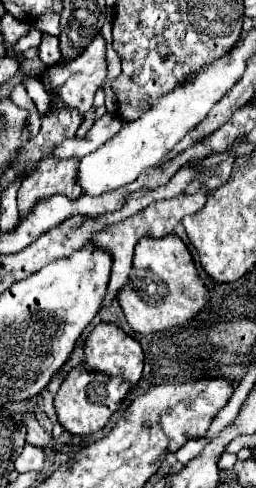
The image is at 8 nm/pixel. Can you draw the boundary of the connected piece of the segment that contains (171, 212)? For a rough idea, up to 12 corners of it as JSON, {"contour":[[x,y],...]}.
{"contour":[[206,191],[152,203],[94,237],[112,255],[104,305],[126,285],[134,245],[200,211]]}

